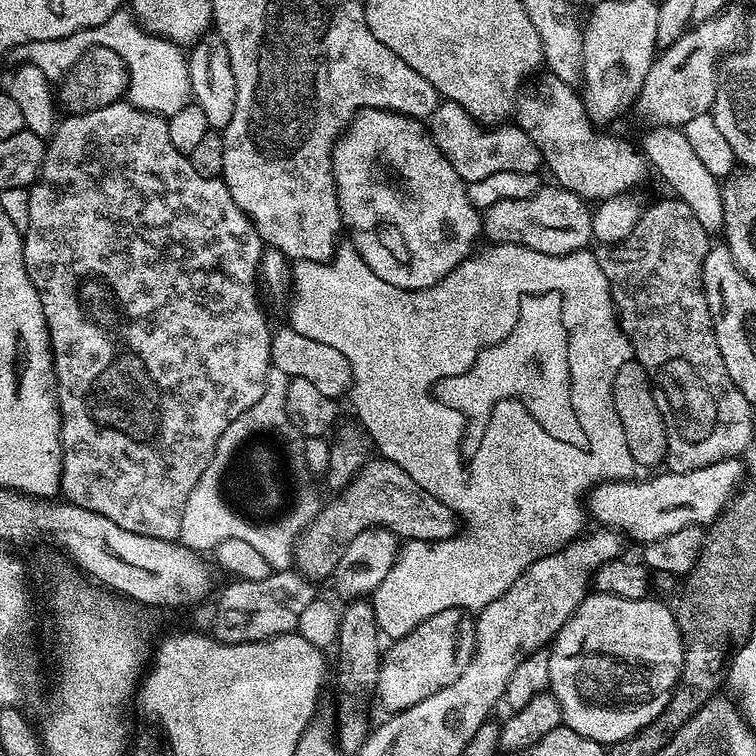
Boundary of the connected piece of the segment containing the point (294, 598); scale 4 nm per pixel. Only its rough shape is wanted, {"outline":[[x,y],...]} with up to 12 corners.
{"outline":[[295,570],[233,579],[211,635],[249,644],[295,632],[316,592]]}

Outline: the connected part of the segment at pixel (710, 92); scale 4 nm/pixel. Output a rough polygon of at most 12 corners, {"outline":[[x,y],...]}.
{"outline":[[729,3],[653,60],[634,107],[680,128],[711,112],[718,65],[741,47]]}

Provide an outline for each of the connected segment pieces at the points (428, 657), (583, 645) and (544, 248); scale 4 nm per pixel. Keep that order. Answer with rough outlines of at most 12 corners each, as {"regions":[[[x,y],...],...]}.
{"regions":[[[434,614],[383,649],[385,713],[418,706],[466,668],[476,625]],[[593,591],[550,645],[563,727],[611,746],[680,683],[673,609]],[[570,190],[483,209],[482,236],[565,256],[593,243],[592,208]]]}

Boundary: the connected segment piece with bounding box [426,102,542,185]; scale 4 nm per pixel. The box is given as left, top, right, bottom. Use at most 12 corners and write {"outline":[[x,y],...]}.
{"outline":[[442,102],[426,127],[465,185],[539,173],[538,146],[515,123],[481,126]]}

